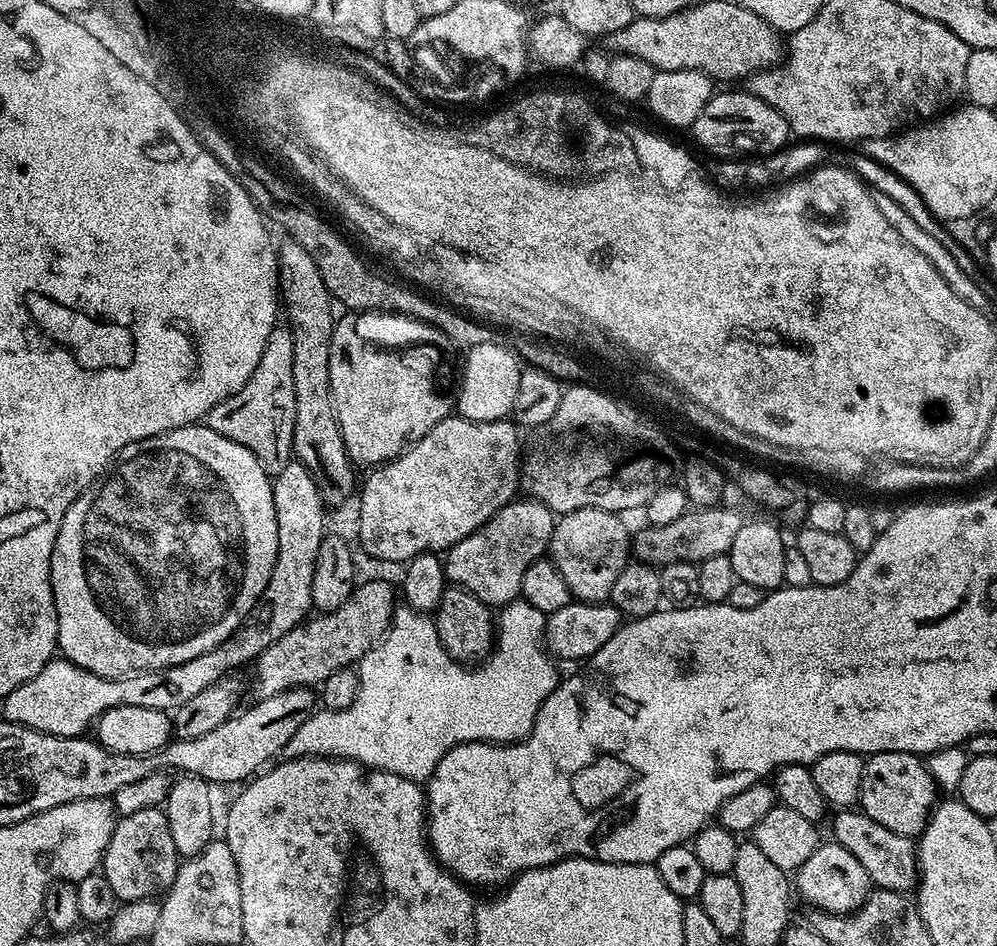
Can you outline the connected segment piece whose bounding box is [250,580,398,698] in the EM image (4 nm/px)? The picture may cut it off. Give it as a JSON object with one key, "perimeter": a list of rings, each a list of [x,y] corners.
{"perimeter":[[[368,580],[365,584],[363,582],[357,583],[353,587],[350,598],[346,598],[346,602],[342,602],[342,606],[338,606],[333,612],[313,615],[294,630],[290,630],[290,634],[282,634],[282,638],[278,638],[278,642],[274,642],[274,646],[267,648],[257,658],[254,662],[256,677],[253,678],[252,684],[250,680],[251,691],[253,688],[257,692],[255,695],[261,698],[263,696],[273,696],[282,690],[290,690],[291,688],[312,688],[323,684],[326,678],[330,678],[330,674],[334,674],[334,670],[359,665],[363,661],[364,655],[388,631],[392,622],[392,614],[397,607],[397,589],[395,592],[386,581]]]}

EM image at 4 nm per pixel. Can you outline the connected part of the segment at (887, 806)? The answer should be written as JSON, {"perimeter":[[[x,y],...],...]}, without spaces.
{"perimeter":[[[874,752],[865,759],[859,807],[879,825],[896,834],[919,837],[937,803],[936,783],[921,757],[909,752]]]}

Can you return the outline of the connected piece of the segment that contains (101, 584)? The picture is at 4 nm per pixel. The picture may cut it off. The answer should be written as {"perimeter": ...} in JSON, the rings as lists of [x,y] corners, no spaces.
{"perimeter":[[[207,423],[187,424],[185,428],[175,428],[163,432],[161,436],[151,436],[133,444],[127,444],[116,456],[114,463],[100,479],[93,482],[85,492],[66,510],[58,538],[54,542],[50,578],[54,606],[58,618],[58,638],[56,643],[63,659],[74,662],[99,676],[130,676],[133,672],[156,672],[160,668],[178,666],[214,650],[250,614],[254,602],[266,590],[274,562],[278,554],[278,518],[274,514],[274,494],[268,471],[238,442],[230,442],[222,434],[210,430]]]}

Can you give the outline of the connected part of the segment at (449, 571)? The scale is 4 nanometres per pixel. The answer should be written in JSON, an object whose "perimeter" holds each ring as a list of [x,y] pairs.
{"perimeter":[[[531,498],[520,499],[513,499],[502,506],[502,510],[478,526],[474,534],[447,549],[443,561],[444,579],[449,585],[464,588],[489,606],[510,604],[520,596],[522,574],[526,574],[526,566],[547,553],[556,525],[554,513],[545,504]]]}

